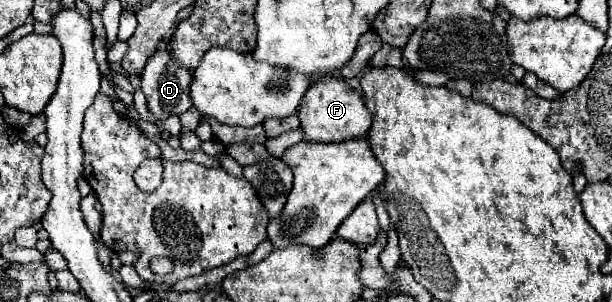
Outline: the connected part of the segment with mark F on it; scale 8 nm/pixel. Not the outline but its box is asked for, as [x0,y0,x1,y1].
[298,75,372,143]

